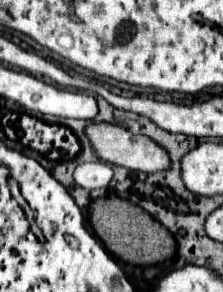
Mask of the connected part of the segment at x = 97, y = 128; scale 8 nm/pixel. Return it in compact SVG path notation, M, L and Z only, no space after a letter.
M90 123L86 125L84 133L88 135L94 153L98 155L98 159L112 163L112 165L122 165L126 169L132 171L144 171L144 173L158 173L168 169L168 155L166 151L162 151L162 147L158 147L158 143L154 143L150 137L140 135L140 133L130 133L128 129L116 125L116 123Z

